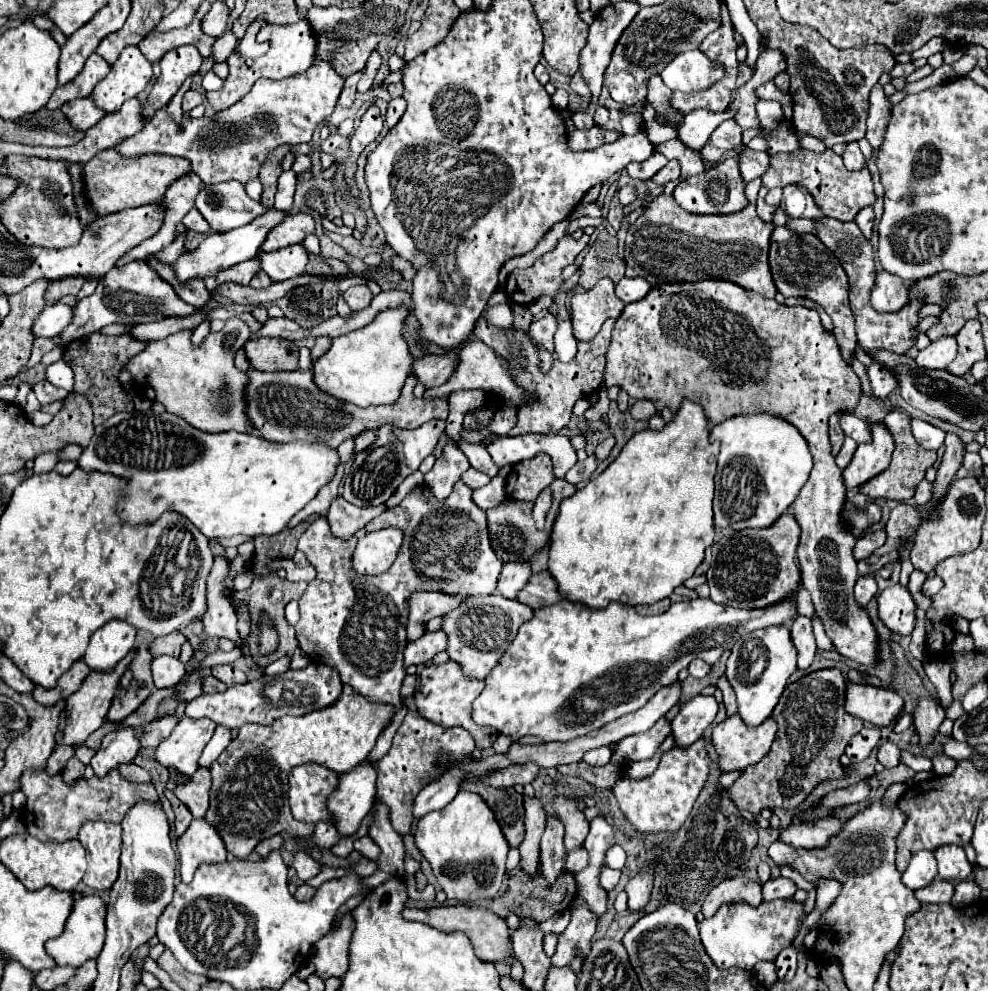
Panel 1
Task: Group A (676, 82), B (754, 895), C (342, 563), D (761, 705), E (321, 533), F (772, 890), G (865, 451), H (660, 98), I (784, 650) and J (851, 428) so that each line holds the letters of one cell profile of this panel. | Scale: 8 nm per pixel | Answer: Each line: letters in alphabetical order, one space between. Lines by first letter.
A
B
C E
D I
F
G
H
J

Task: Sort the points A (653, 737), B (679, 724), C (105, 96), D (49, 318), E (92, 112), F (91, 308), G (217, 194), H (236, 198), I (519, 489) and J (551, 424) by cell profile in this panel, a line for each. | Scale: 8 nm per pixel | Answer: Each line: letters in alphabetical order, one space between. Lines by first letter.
A
B
C
D
E
F
G H
I
J

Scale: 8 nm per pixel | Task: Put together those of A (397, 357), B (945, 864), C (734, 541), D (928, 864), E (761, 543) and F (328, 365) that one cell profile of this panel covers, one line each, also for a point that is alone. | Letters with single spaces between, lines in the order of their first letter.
A F
B
C E
D

